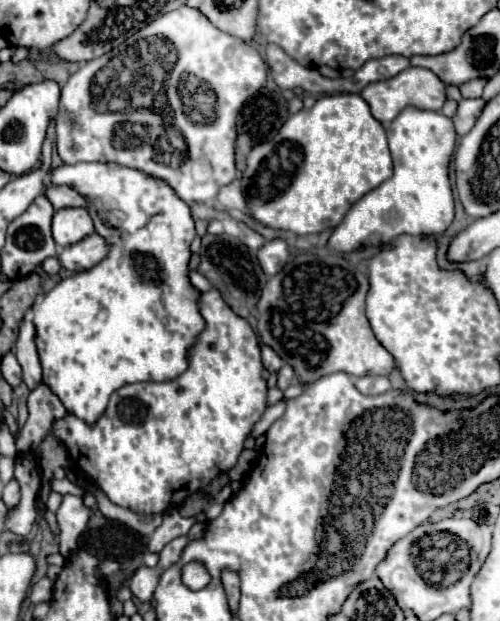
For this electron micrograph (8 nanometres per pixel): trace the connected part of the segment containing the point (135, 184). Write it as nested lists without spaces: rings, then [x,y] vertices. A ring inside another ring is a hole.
[[[91,162],[91,164],[73,164],[73,166],[59,166],[51,172],[51,182],[53,184],[67,184],[71,186],[73,190],[77,190],[83,198],[85,198],[85,208],[95,224],[95,228],[107,228],[107,230],[117,230],[119,232],[119,238],[121,238],[121,252],[113,252],[113,246],[109,246],[109,254],[99,262],[95,264],[93,268],[89,270],[81,270],[69,278],[63,278],[57,282],[57,286],[45,294],[41,300],[37,300],[33,304],[33,324],[35,324],[35,346],[37,346],[37,354],[39,354],[39,362],[41,362],[41,368],[43,368],[43,384],[49,386],[49,390],[53,394],[59,396],[59,400],[63,402],[65,410],[75,414],[77,418],[85,420],[89,426],[93,426],[105,412],[107,404],[109,404],[109,398],[115,390],[119,390],[121,386],[125,384],[135,384],[135,382],[147,382],[147,380],[153,380],[153,382],[167,382],[167,380],[173,380],[177,376],[181,376],[187,368],[189,368],[189,360],[187,360],[187,354],[189,350],[197,344],[197,338],[199,334],[205,330],[205,318],[201,316],[199,312],[199,298],[201,298],[201,292],[191,284],[191,278],[189,278],[189,262],[191,262],[191,242],[195,240],[197,236],[197,230],[195,230],[195,220],[191,216],[191,208],[177,196],[177,192],[163,180],[143,172],[143,170],[137,170],[137,168],[127,168],[127,166],[121,166],[121,164],[103,164],[103,162]],[[137,208],[167,208],[165,212],[157,212],[157,214],[149,214],[147,218],[141,216],[141,212]]]

